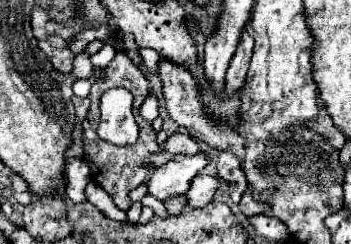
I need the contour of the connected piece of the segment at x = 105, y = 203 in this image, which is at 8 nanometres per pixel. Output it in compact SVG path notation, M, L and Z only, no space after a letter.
M94 181L88 183L86 187L86 197L88 201L102 213L106 215L108 219L114 219L114 221L126 221L126 213L122 209L118 209L114 205L114 201L108 197L108 193L100 187L100 185L94 185Z

